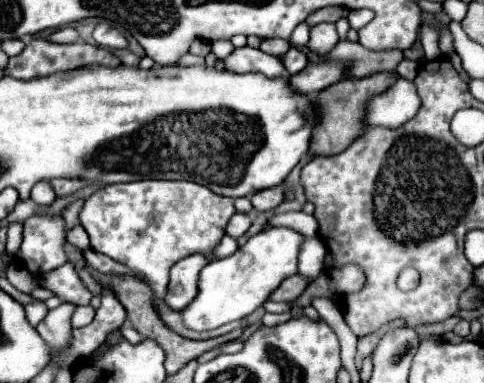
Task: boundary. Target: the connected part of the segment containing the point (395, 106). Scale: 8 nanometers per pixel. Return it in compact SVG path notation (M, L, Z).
M398 78L392 90L376 96L368 104L366 126L388 126L400 128L404 122L412 120L420 110L420 96L414 82Z

